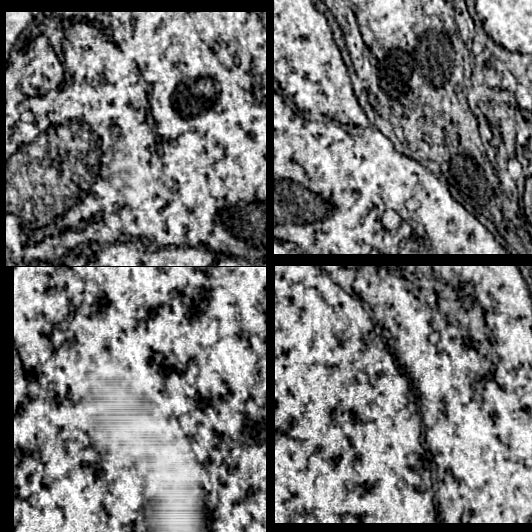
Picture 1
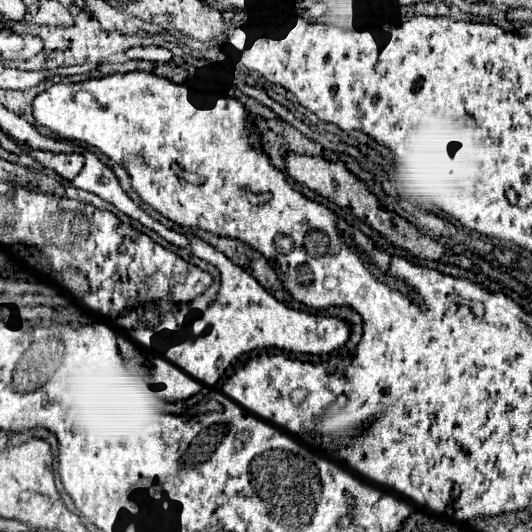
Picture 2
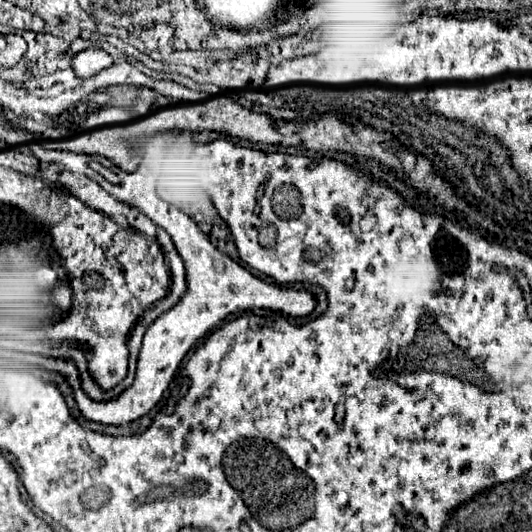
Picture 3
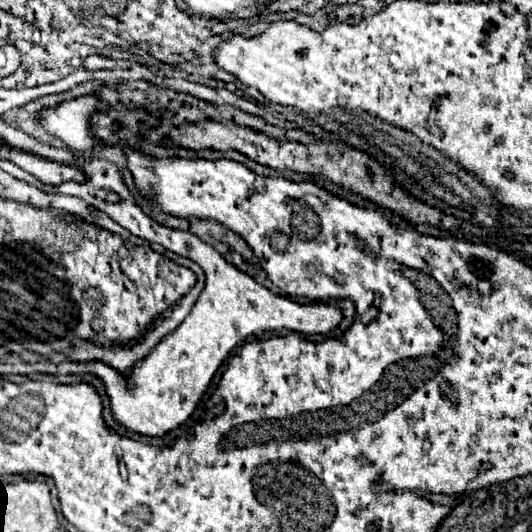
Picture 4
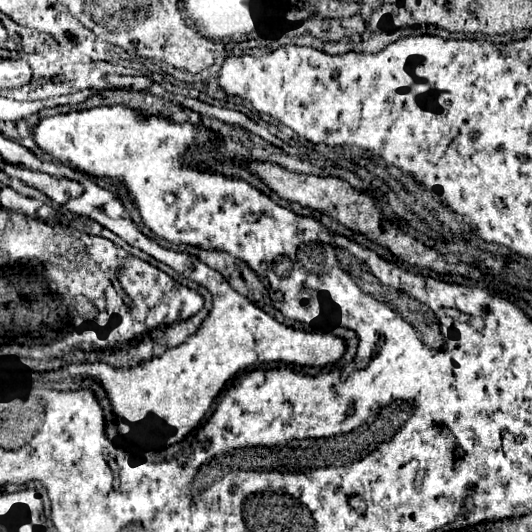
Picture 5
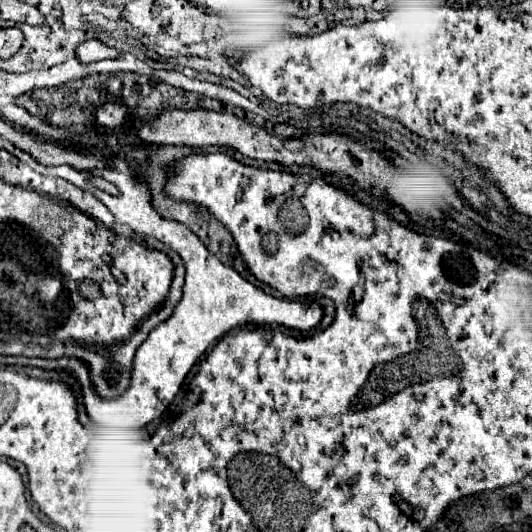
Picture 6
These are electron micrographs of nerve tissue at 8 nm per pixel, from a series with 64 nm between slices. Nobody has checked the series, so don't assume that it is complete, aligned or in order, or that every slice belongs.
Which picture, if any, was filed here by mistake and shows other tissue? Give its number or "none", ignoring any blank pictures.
1

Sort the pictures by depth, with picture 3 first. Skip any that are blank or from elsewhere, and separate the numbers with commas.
3, 6, 4, 5, 2

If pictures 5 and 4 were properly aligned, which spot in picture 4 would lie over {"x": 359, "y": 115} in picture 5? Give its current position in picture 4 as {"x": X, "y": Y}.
{"x": 348, "y": 85}

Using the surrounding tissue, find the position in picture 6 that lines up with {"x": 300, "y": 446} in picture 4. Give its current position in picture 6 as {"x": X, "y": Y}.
{"x": 279, "y": 445}

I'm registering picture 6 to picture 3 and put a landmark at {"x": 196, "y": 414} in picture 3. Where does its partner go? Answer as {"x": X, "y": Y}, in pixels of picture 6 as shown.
{"x": 198, "y": 423}

